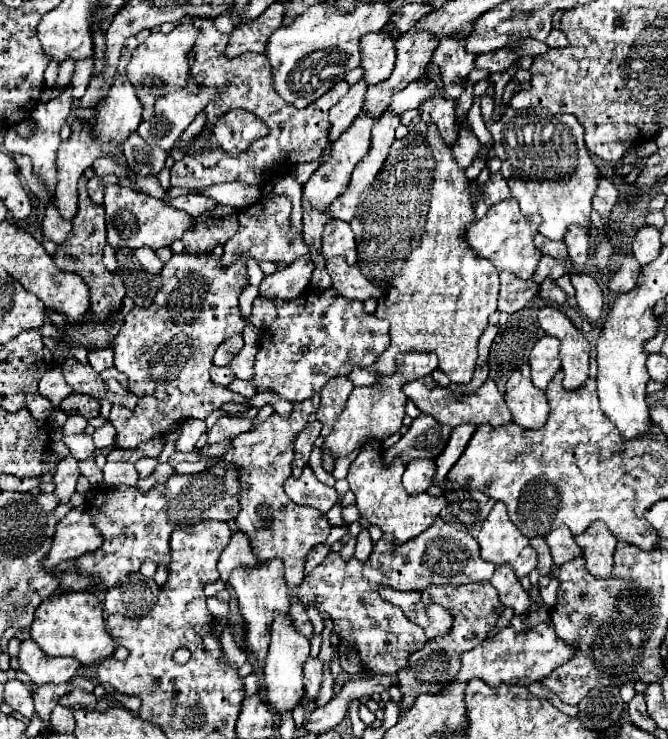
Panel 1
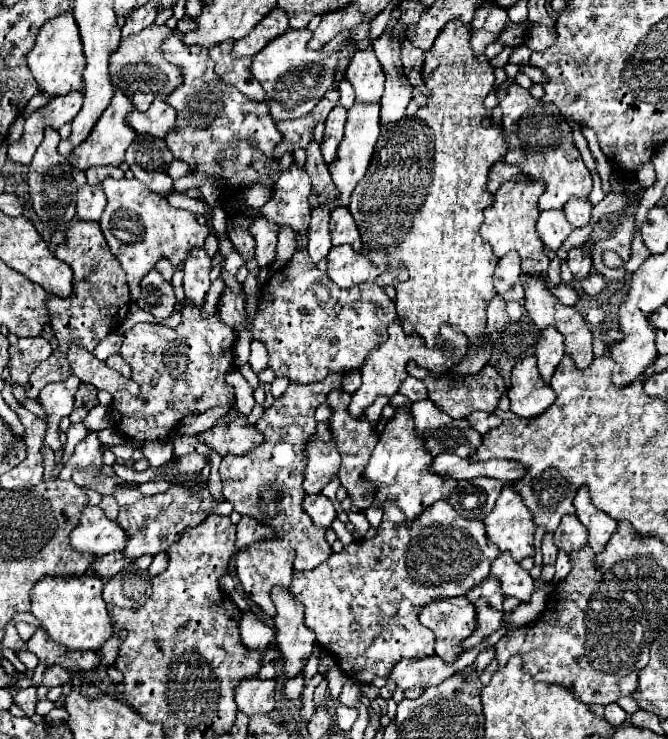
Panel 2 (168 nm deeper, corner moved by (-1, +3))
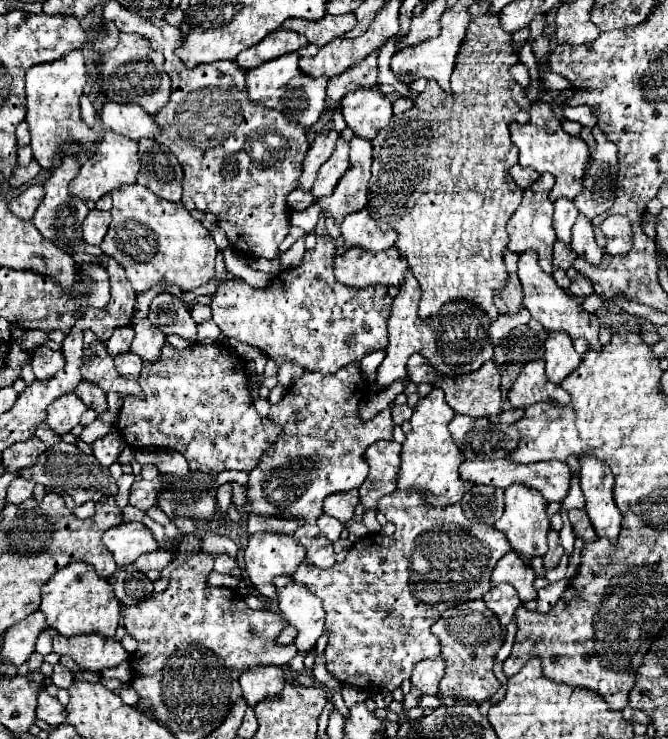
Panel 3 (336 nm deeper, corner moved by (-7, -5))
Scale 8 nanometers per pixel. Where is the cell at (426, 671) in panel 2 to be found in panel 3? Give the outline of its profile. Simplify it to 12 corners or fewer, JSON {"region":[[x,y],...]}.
{"region":[[442,656],[422,660],[412,672],[412,686],[436,694],[444,676]]}

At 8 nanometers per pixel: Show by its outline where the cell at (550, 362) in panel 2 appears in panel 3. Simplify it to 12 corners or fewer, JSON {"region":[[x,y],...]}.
{"region":[[566,332],[544,342],[546,376],[560,384],[582,362]]}

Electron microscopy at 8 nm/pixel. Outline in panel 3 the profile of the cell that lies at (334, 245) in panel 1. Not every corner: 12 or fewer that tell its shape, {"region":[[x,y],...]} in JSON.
{"region":[[368,208],[346,216],[348,248],[390,248],[394,228],[380,228]]}

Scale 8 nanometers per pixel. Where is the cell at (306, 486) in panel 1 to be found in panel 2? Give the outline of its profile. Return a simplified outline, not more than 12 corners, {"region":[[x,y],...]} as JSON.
{"region":[[306,494],[304,510],[314,524],[328,528],[334,506],[324,494]]}

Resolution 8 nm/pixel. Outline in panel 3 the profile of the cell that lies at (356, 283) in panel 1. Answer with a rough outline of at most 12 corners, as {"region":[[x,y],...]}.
{"region":[[354,246],[336,256],[336,278],[364,288],[400,286],[406,258],[396,246],[378,254]]}

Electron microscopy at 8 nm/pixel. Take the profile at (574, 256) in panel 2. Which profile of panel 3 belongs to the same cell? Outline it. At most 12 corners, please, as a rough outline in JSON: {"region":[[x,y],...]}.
{"region":[[578,216],[572,228],[572,250],[590,264],[602,260],[604,250],[594,240],[594,226]]}

